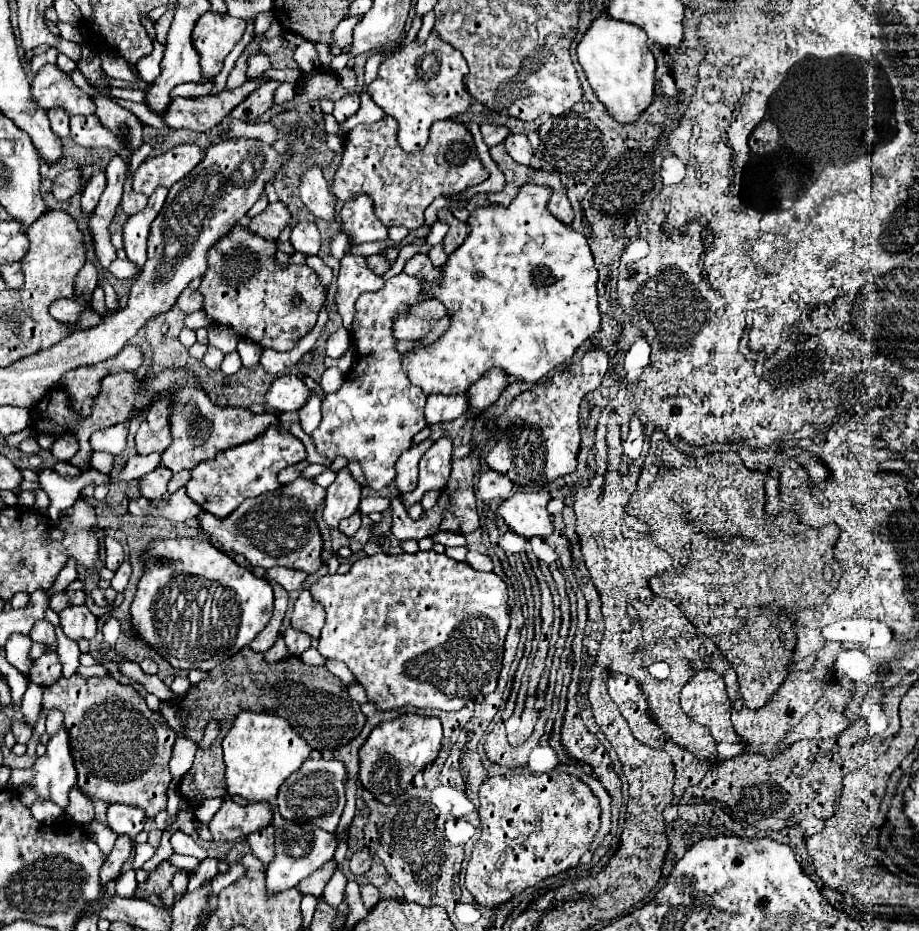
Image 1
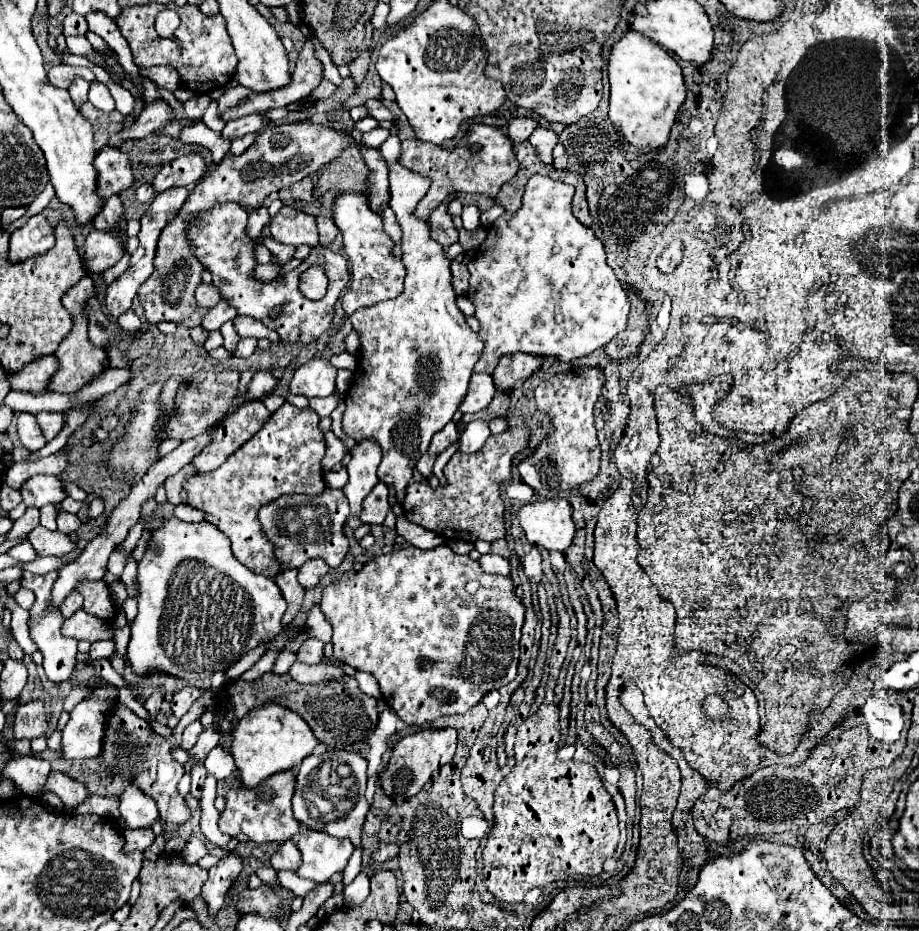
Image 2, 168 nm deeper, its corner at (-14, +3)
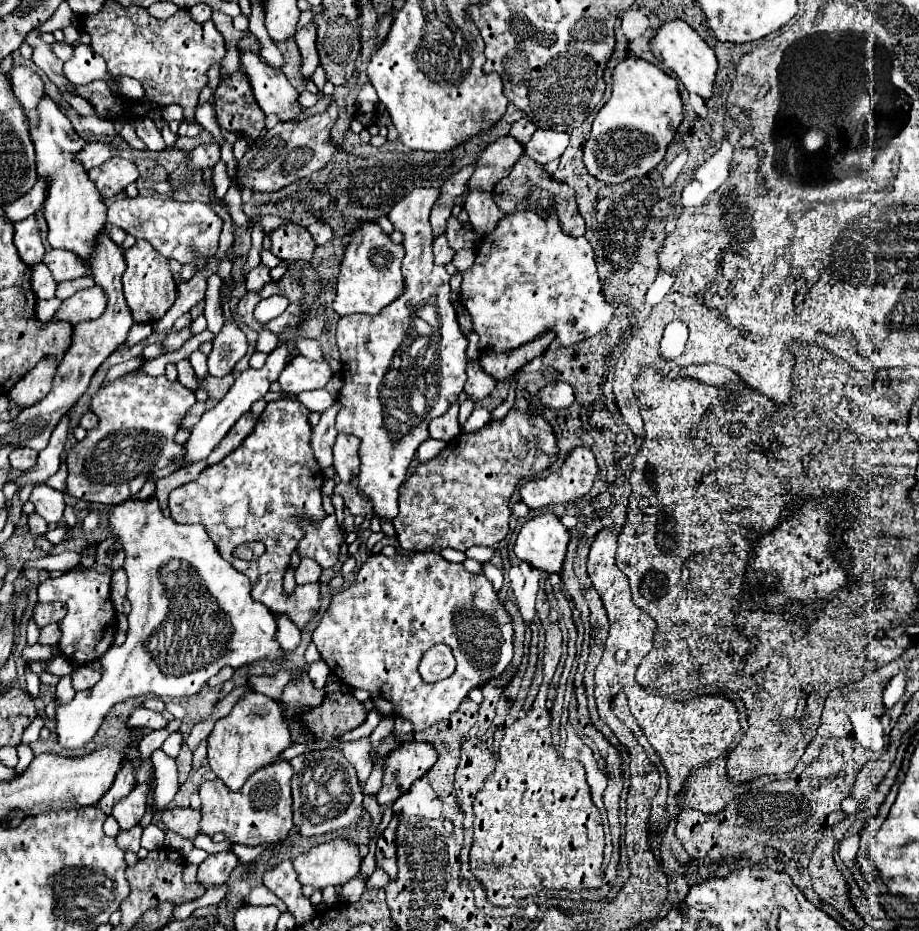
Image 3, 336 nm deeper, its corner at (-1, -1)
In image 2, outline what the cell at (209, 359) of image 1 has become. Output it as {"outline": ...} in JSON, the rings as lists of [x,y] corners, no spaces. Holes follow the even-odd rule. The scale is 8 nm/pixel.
{"outline":[[[226,321],[226,323],[220,327],[220,333],[222,333],[222,337],[224,337],[224,347],[226,347],[228,351],[234,351],[236,343],[240,341],[240,337],[238,337],[232,321]]]}

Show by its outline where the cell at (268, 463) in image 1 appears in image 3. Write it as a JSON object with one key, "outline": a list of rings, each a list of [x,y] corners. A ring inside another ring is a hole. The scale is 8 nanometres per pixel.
{"outline":[[[293,397],[271,401],[253,433],[235,453],[229,453],[219,465],[207,467],[195,481],[169,493],[171,517],[177,523],[203,525],[223,559],[249,577],[253,587],[251,595],[273,613],[289,615],[299,629],[319,609],[319,585],[299,585],[291,597],[285,597],[283,573],[303,537],[297,517],[307,515],[311,521],[319,521],[325,515],[321,507],[323,473],[309,445],[311,425],[307,417],[309,409]],[[251,541],[261,541],[265,553],[255,561],[235,559],[235,547]]]}

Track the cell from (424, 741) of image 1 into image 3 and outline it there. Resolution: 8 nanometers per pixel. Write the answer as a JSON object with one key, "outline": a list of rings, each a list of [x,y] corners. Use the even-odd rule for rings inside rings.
{"outline":[[[401,743],[387,755],[387,769],[383,769],[383,789],[379,789],[377,801],[379,805],[393,803],[403,793],[409,791],[411,783],[417,781],[435,765],[437,753],[433,745],[427,743]]]}

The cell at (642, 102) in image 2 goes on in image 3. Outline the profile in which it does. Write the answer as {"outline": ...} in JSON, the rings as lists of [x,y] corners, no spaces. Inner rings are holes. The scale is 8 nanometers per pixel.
{"outline":[[[625,57],[611,73],[611,97],[597,113],[591,137],[583,145],[587,171],[603,183],[651,173],[665,157],[681,119],[683,103],[677,81],[641,57]]]}

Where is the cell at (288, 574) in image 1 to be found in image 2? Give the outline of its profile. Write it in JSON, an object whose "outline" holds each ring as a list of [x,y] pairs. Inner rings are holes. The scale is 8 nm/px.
{"outline":[[[310,559],[306,561],[302,567],[300,567],[300,573],[298,573],[298,581],[304,589],[312,589],[318,585],[318,581],[328,573],[328,565],[324,559]]]}

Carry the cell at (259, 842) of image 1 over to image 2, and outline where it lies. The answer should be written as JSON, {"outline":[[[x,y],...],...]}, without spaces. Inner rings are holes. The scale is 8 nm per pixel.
{"outline":[[[286,841],[272,857],[272,867],[276,871],[296,871],[300,867],[300,851],[292,841]]]}

